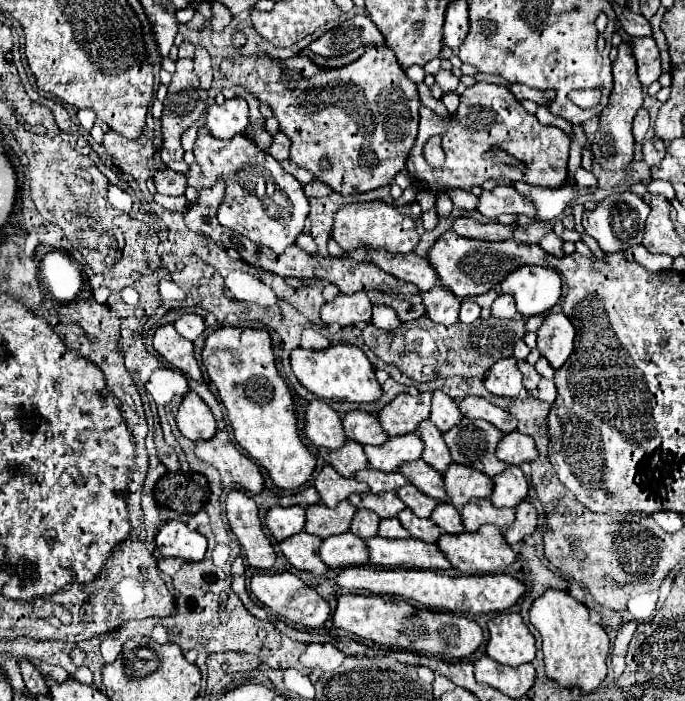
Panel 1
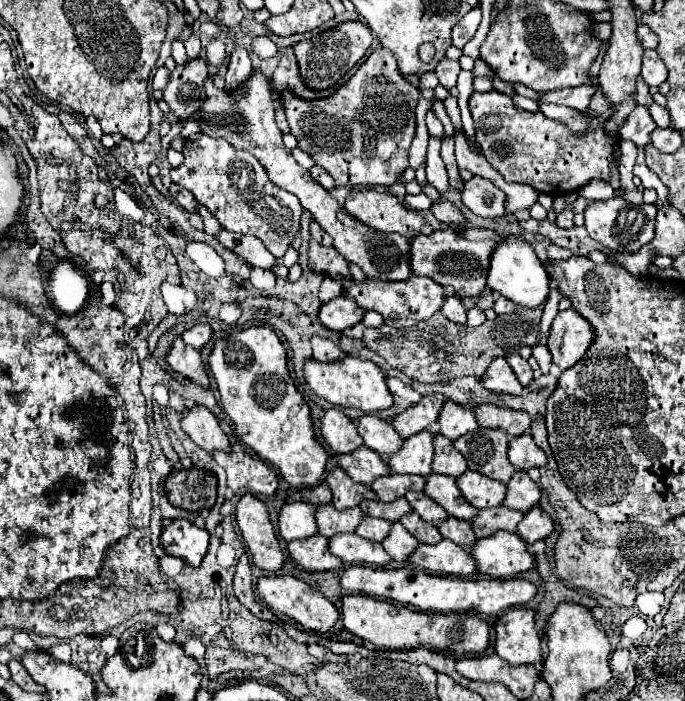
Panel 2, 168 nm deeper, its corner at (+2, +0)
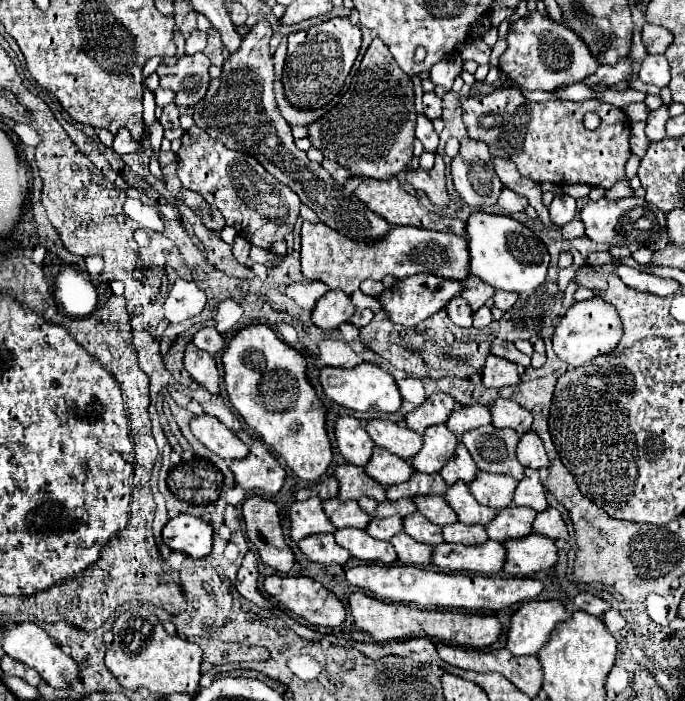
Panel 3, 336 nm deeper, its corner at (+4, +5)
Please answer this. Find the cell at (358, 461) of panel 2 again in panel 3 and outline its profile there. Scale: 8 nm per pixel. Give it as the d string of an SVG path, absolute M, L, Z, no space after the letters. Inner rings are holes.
M375 446L373 454L369 458L369 462L363 466L365 474L369 474L375 482L383 484L383 486L391 486L391 484L401 484L407 482L409 476L415 472L407 460L397 458L395 454Z

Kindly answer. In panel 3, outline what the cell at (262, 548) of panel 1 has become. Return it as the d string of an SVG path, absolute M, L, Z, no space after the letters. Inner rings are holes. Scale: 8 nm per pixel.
M249 496L243 502L243 520L245 520L247 536L257 548L259 558L267 566L287 574L295 558L291 548L285 544L281 518L275 502L263 496Z

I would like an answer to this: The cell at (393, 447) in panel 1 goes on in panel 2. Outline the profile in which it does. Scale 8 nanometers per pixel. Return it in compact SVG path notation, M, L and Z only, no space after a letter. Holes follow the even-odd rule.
M423 431L419 435L413 435L405 439L403 451L399 455L389 457L389 467L393 473L409 473L409 475L431 475L431 463L433 463L433 437L435 433Z

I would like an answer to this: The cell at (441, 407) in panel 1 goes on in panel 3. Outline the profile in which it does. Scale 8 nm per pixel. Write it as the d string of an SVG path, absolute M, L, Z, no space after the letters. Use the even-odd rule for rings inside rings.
M481 404L457 408L457 410L453 410L453 414L445 422L445 426L449 428L449 432L457 434L459 438L467 430L473 430L473 428L479 428L479 426L487 426L487 424L491 424L491 414Z

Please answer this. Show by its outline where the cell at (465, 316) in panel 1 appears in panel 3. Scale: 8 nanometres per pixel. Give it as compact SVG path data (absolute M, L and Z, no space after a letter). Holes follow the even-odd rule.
M481 306L481 308L473 314L473 326L475 326L475 328L483 328L483 326L487 326L487 324L491 324L491 322L493 322L493 316L491 316L491 312L489 312L487 306Z

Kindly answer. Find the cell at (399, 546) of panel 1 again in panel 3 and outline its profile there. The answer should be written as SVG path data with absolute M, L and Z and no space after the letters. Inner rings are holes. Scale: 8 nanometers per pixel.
M487 540L481 546L441 542L433 548L431 564L449 572L495 574L501 570L503 560L505 560L505 548L495 540Z

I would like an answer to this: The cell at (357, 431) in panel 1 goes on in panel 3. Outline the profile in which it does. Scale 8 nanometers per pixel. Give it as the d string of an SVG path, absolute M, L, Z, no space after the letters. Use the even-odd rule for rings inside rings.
M373 418L365 424L367 434L373 438L373 442L391 454L397 454L399 458L411 458L417 454L417 450L423 444L423 436L415 434L413 430L399 426L395 422L383 420L383 418Z

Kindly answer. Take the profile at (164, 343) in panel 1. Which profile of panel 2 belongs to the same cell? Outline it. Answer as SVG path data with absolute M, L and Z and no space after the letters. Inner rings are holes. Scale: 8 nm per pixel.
M181 337L175 339L169 355L167 355L167 363L181 375L185 375L189 381L201 385L203 389L209 389L209 375L205 371L205 365L201 361L201 355L197 349L185 345L185 341Z

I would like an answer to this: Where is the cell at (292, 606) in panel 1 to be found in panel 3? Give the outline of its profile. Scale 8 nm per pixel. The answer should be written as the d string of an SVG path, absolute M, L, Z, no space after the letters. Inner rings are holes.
M267 576L263 582L263 588L267 594L271 594L277 602L281 602L283 606L287 606L293 614L297 614L299 618L307 620L313 626L319 628L335 628L345 620L345 608L341 604L341 600L335 598L335 594L331 594L323 584L307 578L307 576Z

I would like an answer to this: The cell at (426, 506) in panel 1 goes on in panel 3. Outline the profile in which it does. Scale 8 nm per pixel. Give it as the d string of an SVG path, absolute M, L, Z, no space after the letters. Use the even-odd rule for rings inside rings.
M417 496L413 498L417 510L431 522L435 524L451 524L451 522L457 522L457 514L453 512L453 508L443 500L443 496Z

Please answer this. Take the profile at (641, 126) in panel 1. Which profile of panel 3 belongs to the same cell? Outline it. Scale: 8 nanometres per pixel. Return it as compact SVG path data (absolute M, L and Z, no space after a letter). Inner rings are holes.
M661 106L657 110L651 110L649 112L649 118L647 118L647 128L645 128L645 134L649 140L663 140L665 138L665 122L669 120L669 114L667 114L667 108Z

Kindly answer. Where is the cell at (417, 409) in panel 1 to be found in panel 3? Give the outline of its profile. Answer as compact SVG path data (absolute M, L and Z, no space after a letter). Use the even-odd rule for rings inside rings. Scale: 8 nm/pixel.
M431 394L421 406L405 414L405 426L417 434L433 424L443 424L455 410L455 400L449 394Z

